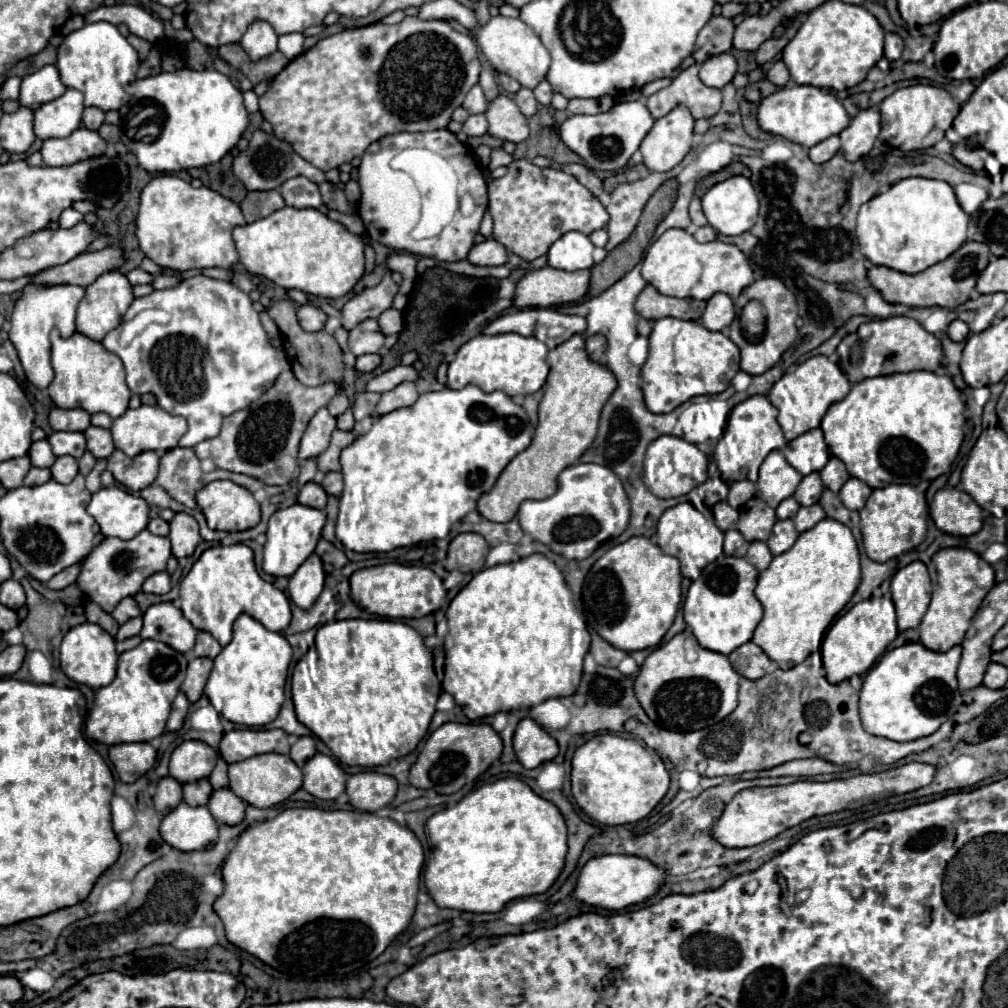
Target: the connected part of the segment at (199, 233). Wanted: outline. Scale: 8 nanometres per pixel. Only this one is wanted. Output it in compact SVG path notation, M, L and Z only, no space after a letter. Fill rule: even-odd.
M161 174L155 176L143 190L141 190L141 202L139 212L135 218L135 236L139 240L139 250L151 258L155 264L167 270L185 272L185 270L203 270L203 268L233 268L237 264L239 256L235 250L235 242L231 238L231 232L235 226L243 226L245 218L235 202L229 198L223 198L219 192L213 192L211 188L193 188L189 182L171 176Z

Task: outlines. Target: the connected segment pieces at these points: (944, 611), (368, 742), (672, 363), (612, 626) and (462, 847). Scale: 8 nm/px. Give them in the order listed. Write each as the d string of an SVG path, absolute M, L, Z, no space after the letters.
M943 548L927 564L933 585L933 598L927 614L919 624L919 642L933 652L947 652L963 642L965 632L975 616L981 600L995 584L993 568L973 550L967 548Z
M361 618L337 620L335 624L331 624L331 626L327 624L327 626L321 626L321 628L317 630L317 636L315 636L315 646L311 647L308 650L308 652L305 655L305 658L307 658L307 656L311 656L311 660L313 660L313 658L317 660L317 668L313 670L313 674L309 672L307 676L305 676L305 674L303 674L303 676L301 676L301 674L299 674L299 676L295 676L295 672L292 672L291 694L292 694L292 700L294 704L295 713L296 713L297 718L299 718L299 722L301 722L301 724L305 724L305 726L307 726L307 728L309 728L309 730L311 730L311 732L313 732L313 734L317 736L317 738L321 738L321 740L323 740L323 742L325 742L327 746L329 746L329 750L333 752L333 756L335 756L335 758L337 758L339 762L343 762L343 764L347 764L347 766L363 766L363 768L375 768L375 766L383 766L383 764L387 764L387 762L389 762L389 760L393 760L393 758L399 758L399 756L407 756L409 752L413 752L413 750L417 748L417 744L421 742L421 734L423 734L423 736L427 734L427 728L429 728L429 722L431 722L431 718L433 718L433 714L435 714L435 702L437 702L442 692L442 688L445 691L445 686L443 686L443 681L442 681L442 686L441 686L441 682L436 676L436 673L433 667L433 654L429 652L429 650L427 650L427 646L423 644L423 638L421 638L421 636L419 636L419 634L417 634L417 632L415 632L415 630L413 630L411 626L407 626L407 624L403 622L393 621L393 620L379 620L379 618L372 618L372 619L367 619L367 620L361 619Z
M661 318L655 322L649 336L649 356L641 368L641 390L649 412L665 414L675 410L679 404L687 402L699 394L721 394L739 370L739 348L721 332L711 332L699 322L685 322L679 318Z
M633 536L633 538L629 538L627 542L617 544L617 546L613 546L611 550L607 550L607 552L591 566L591 570L589 570L587 578L585 578L585 586L583 586L583 604L589 606L589 608L585 608L587 624L589 624L601 638L605 638L609 644L613 644L615 648L625 650L625 652L655 648L655 646L661 642L661 638L667 634L667 630L671 628L671 624L673 624L673 620L675 620L675 614L677 614L677 610L679 610L679 604L681 604L681 572L679 572L679 560L673 558L673 556L663 554L663 552L659 550L659 546L653 544L649 538L645 538L645 536Z
M501 778L497 782L485 784L485 786L477 788L475 792L467 794L453 808L447 808L447 810L441 810L441 812L433 814L427 820L427 836L429 836L429 842L431 842L433 850L431 850L427 868L425 868L425 886L427 886L431 898L435 900L437 906L441 906L441 908L455 908L455 910L463 910L463 912L499 912L499 910L505 908L505 904L509 904L515 898L547 892L553 886L553 882L557 880L557 876L561 874L561 870L563 870L563 856L567 856L567 824L565 824L559 808L555 808L555 804L551 804L549 800L543 800L541 796L537 796L525 782L521 782L517 778Z

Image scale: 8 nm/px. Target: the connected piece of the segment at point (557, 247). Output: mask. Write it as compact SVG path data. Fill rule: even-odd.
M567 232L547 252L549 266L559 270L585 270L593 266L593 244L581 232Z

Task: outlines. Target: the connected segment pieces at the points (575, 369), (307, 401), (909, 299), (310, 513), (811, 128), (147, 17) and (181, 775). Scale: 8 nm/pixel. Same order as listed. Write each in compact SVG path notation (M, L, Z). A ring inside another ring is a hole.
M575 334L553 348L547 354L547 364L551 368L547 376L547 392L539 404L539 424L531 446L507 464L497 484L477 502L477 512L489 522L509 522L523 500L545 500L555 494L559 472L575 464L591 446L597 434L601 408L617 388L615 376L605 366L589 360L581 334Z
M287 370L279 376L273 388L269 388L259 400L247 406L245 414L243 410L239 410L227 416L221 434L211 440L199 442L199 446L195 446L195 454L201 460L211 458L217 468L239 472L265 484L289 484L299 476L297 450L309 420L339 392L341 388L333 382L317 388L303 386L299 384L299 380L295 380L293 372Z
M965 242L957 252L953 252L947 260L919 272L919 274L903 274L885 266L873 266L867 272L867 278L871 286L883 296L885 302L891 304L903 304L911 308L931 308L931 306L943 306L943 308L957 308L963 302L967 302L971 290L975 288L977 276L981 270L989 264L989 248L983 242Z
M293 504L289 508L275 512L267 528L267 542L263 550L263 570L271 576L291 576L303 564L303 560L307 560L307 556L313 554L325 522L327 522L325 512L317 508L307 508L303 504Z
M785 86L761 100L757 122L761 130L769 134L775 134L789 142L811 148L821 140L833 134L839 134L843 128L847 128L849 116L841 100L837 100L831 92L823 92L821 88L815 88L815 86Z
M101 6L101 8L87 12L83 18L87 24L101 22L101 20L111 22L111 24L123 22L129 26L131 34L135 34L135 36L151 42L151 44L165 38L163 22L151 18L151 14L141 6Z
M189 740L173 750L169 762L169 774L181 784L209 778L209 774L215 768L215 760L217 752L211 746L207 746L201 740Z

